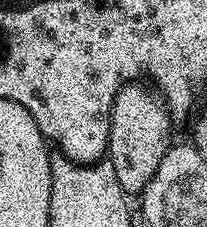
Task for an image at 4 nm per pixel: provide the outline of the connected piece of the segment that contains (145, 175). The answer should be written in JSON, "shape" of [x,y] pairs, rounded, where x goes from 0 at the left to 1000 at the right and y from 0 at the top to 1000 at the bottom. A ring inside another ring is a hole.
{"shape":[[[715,366],[604,370],[575,396],[546,454],[546,493],[527,507],[517,718],[556,749],[556,784],[575,784],[575,819],[604,850],[681,855],[744,784],[768,722],[826,648],[831,542],[841,533],[792,441]]]}

